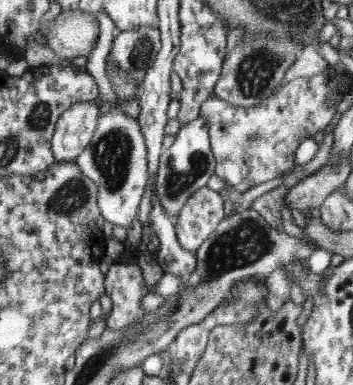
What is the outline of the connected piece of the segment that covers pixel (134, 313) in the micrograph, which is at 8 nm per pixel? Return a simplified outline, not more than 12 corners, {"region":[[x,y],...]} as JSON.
{"region":[[116,262],[107,273],[109,330],[145,314],[149,293],[138,264]]}

